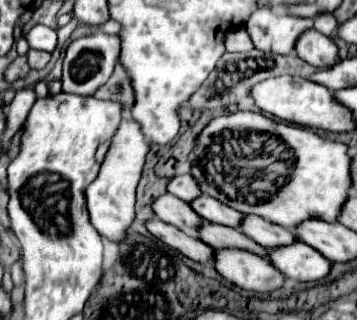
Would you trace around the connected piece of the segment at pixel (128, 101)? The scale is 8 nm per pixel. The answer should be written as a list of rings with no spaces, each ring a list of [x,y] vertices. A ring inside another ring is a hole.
[[[120,59],[116,61],[116,69],[112,73],[112,77],[108,79],[108,83],[104,83],[94,97],[98,99],[110,99],[122,105],[122,109],[130,109],[134,103],[134,91],[132,91],[132,81],[128,79],[128,71],[124,69],[124,65],[120,63]]]

